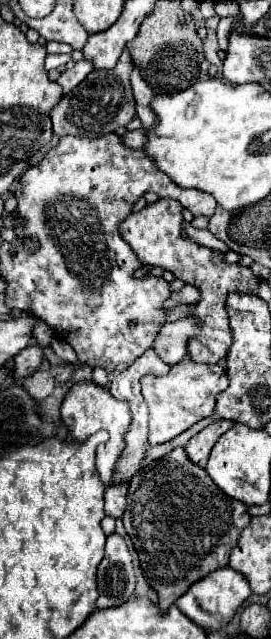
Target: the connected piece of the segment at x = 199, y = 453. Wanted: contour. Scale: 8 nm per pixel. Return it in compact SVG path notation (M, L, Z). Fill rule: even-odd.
M221 419L221 421L209 423L203 431L199 431L199 433L185 445L185 451L187 451L187 455L191 457L191 461L197 463L199 467L205 467L207 457L209 457L213 445L215 445L215 441L217 441L225 431L229 431L233 425L235 425L235 421L231 421L231 419Z

